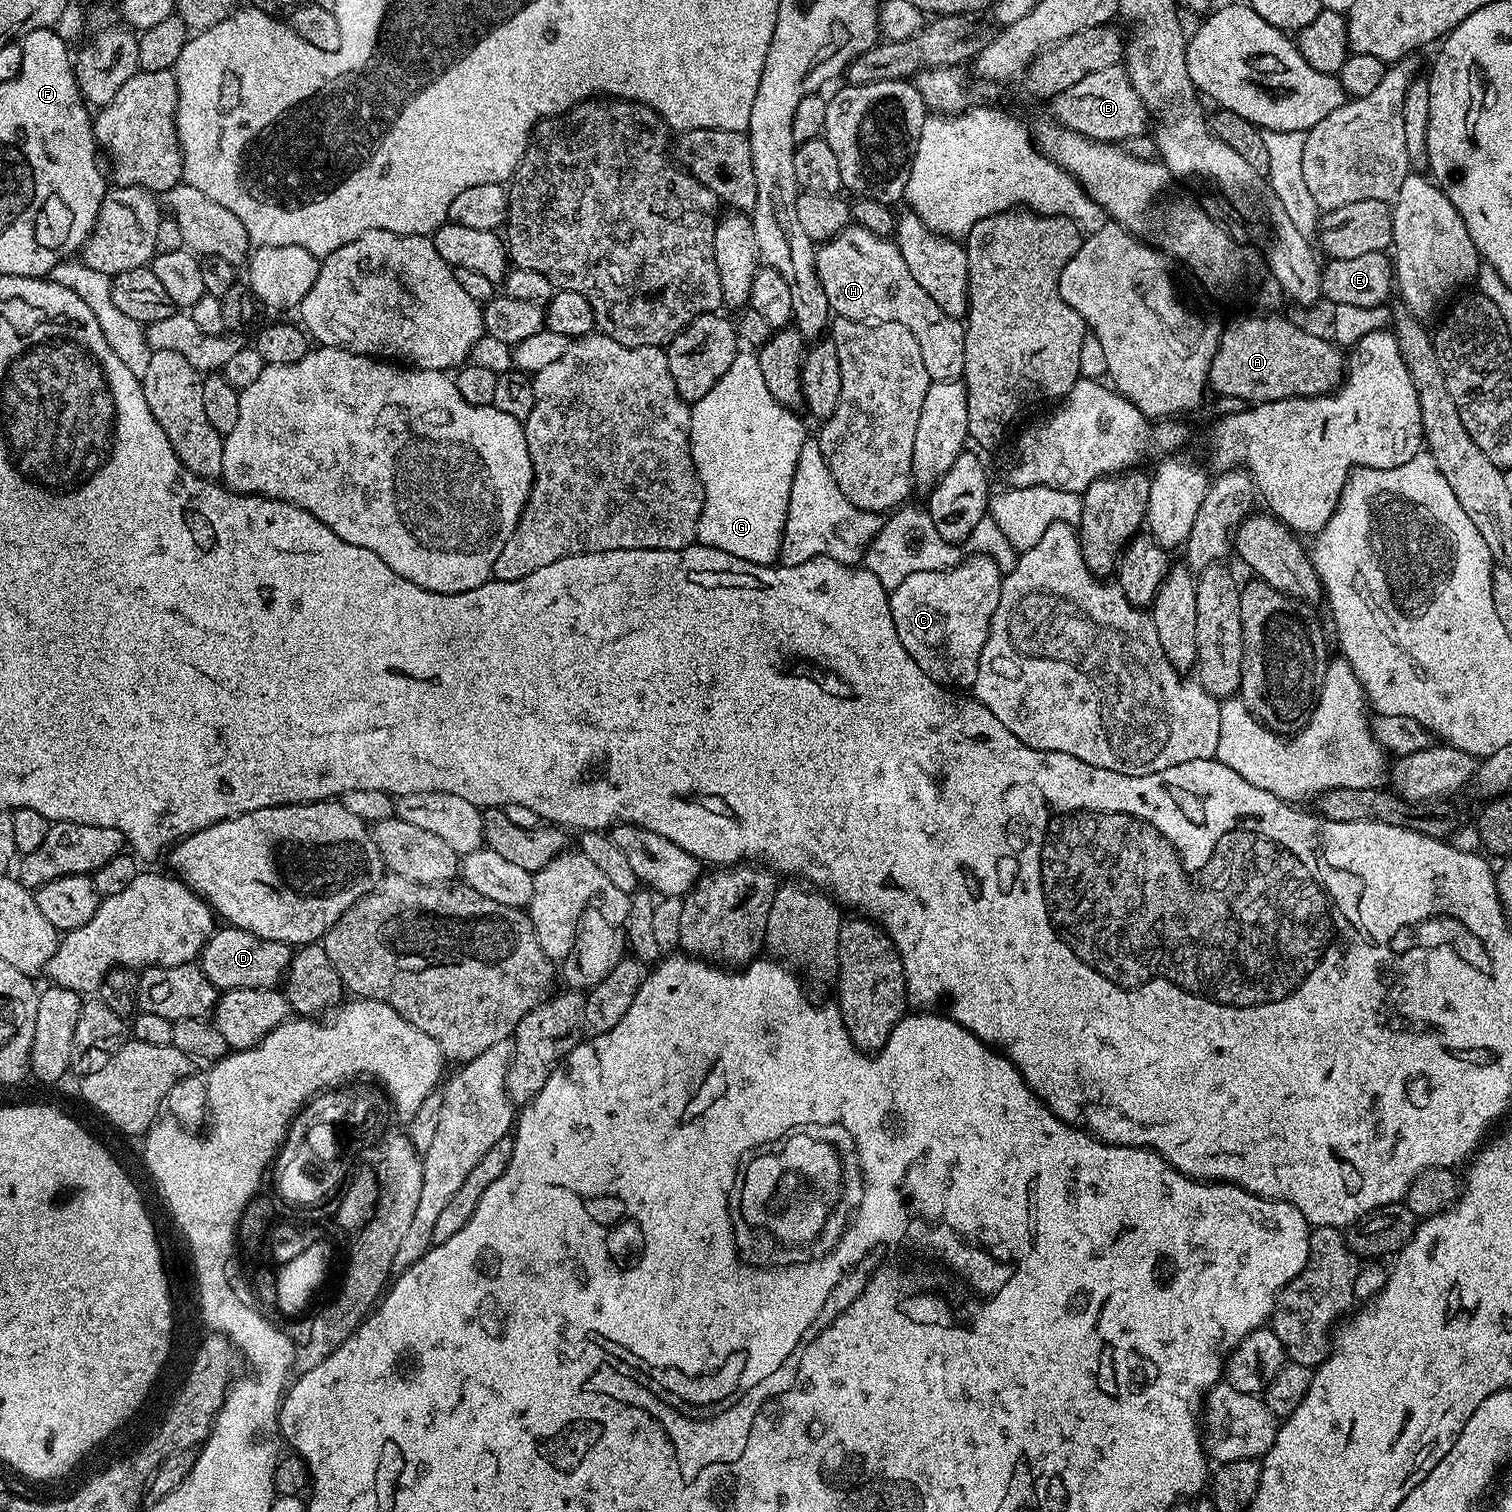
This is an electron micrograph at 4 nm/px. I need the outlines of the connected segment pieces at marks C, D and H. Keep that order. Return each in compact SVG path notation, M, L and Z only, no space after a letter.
M972 554L944 572L912 574L890 592L894 630L898 630L898 638L906 654L914 658L914 662L918 662L920 669L931 680L952 690L968 690L975 685L982 646L986 646L994 610L998 610L1001 579L999 566L992 558Z
M220 926L199 954L198 967L218 990L229 988L276 988L283 981L293 949L278 940L267 940L241 928Z
M859 226L843 228L838 235L833 236L831 240L823 241L823 243L816 248L816 269L818 270L818 278L822 282L822 290L826 290L829 309L831 309L836 316L845 316L848 320L863 320L865 322L871 321L873 318L877 321L889 320L890 322L898 322L902 326L906 326L906 330L910 330L910 334L914 334L919 349L922 351L922 362L926 362L926 370L933 381L959 380L963 377L964 324L961 323L957 317L947 316L938 306L938 302L934 302L934 298L930 298L930 294L926 294L926 290L922 290L922 286L918 286L918 282L914 282L914 274L910 274L910 270L906 270L906 262L902 262L902 254L897 250L895 243L893 243L891 239L874 234L870 230L866 230Z

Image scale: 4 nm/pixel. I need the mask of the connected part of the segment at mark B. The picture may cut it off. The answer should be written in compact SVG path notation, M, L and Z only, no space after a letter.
M1120 66L1086 74L1086 78L1082 78L1082 82L1074 82L1070 90L1062 90L1051 97L1050 104L1051 119L1055 123L1091 140L1103 140L1105 144L1116 144L1142 135L1150 121L1148 107L1142 98L1138 98L1127 71Z

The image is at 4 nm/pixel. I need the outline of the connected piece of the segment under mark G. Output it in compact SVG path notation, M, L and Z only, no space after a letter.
M728 412L728 416L740 416L740 420L736 420L736 424L732 424L732 420L724 420L724 424L690 424L692 461L704 491L698 540L726 554L734 554L734 558L772 566L780 555L790 506L790 486L806 439L803 419L797 415L792 420L784 420L784 416L764 420L760 412L752 412L748 420L744 420L744 412Z

